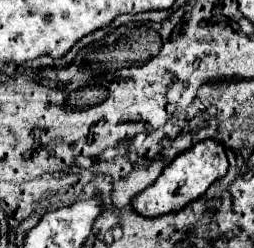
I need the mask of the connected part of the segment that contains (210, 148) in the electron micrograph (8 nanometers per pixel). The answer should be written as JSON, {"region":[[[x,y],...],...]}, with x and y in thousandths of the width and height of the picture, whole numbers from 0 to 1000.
{"region":[[[799,565],[791,581],[768,581],[768,597],[752,597],[744,613],[720,613],[713,629],[697,629],[697,645],[681,645],[665,661],[665,677],[650,677],[594,750],[579,750],[563,774],[547,774],[516,815],[524,847],[563,879],[618,879],[642,863],[697,855],[697,847],[728,839],[744,815],[791,798],[807,782],[807,766],[854,718],[878,718],[894,694],[894,669],[902,669],[902,653],[886,629],[886,597],[870,581],[854,581],[846,565]]]}

